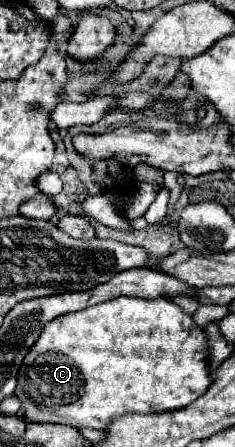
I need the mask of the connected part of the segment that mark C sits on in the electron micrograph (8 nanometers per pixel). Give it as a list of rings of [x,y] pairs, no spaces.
[[[116,297],[48,323],[44,335],[40,335],[36,347],[32,347],[20,367],[16,395],[26,411],[26,421],[36,419],[36,423],[102,429],[116,415],[164,413],[186,407],[202,397],[210,385],[208,337],[206,331],[194,323],[192,315],[184,313],[166,297]]]

